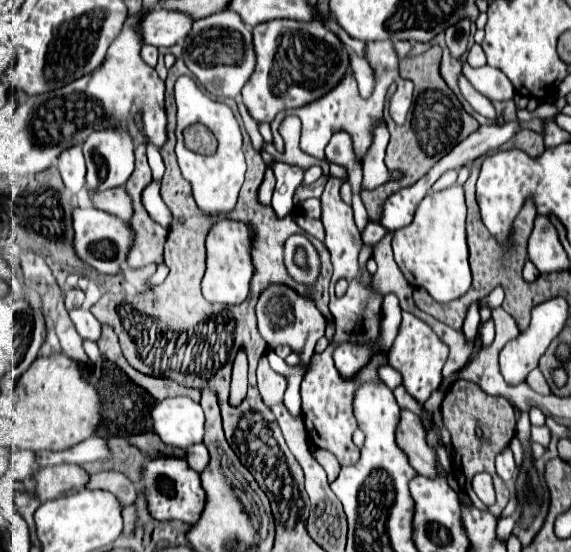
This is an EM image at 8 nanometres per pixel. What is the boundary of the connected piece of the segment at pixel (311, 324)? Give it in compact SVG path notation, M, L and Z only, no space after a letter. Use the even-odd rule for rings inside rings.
M272 284L268 290L262 292L258 304L256 304L256 316L258 316L258 330L266 342L278 342L288 344L298 356L300 366L308 366L316 342L324 336L326 320L320 314L320 310L314 306L310 298L298 296L292 288L282 284Z

